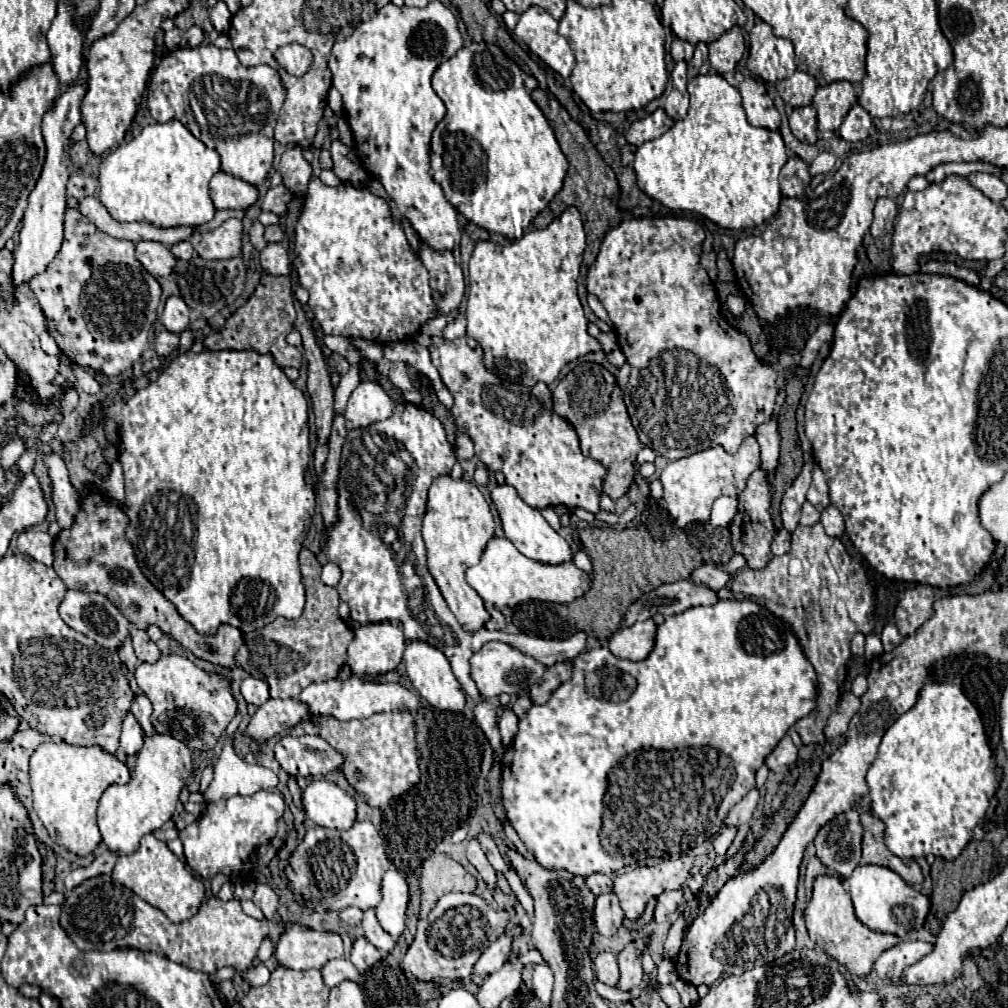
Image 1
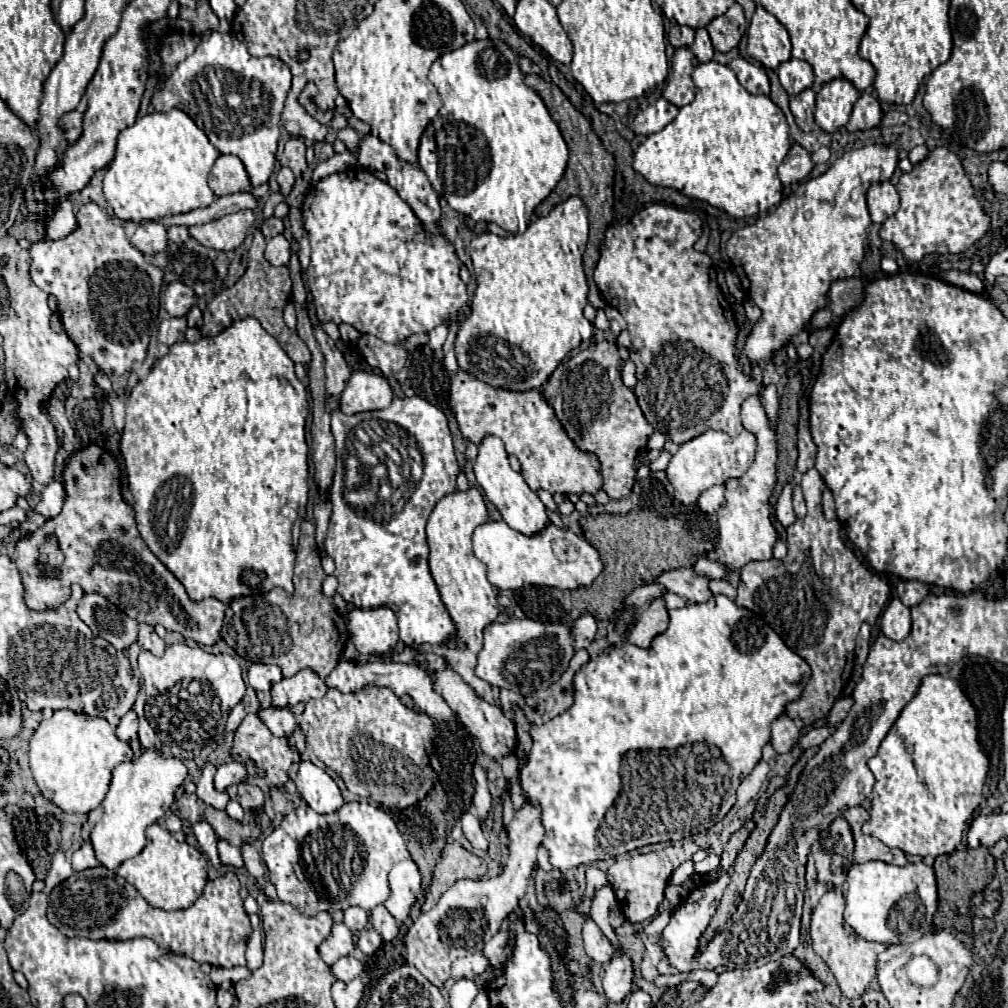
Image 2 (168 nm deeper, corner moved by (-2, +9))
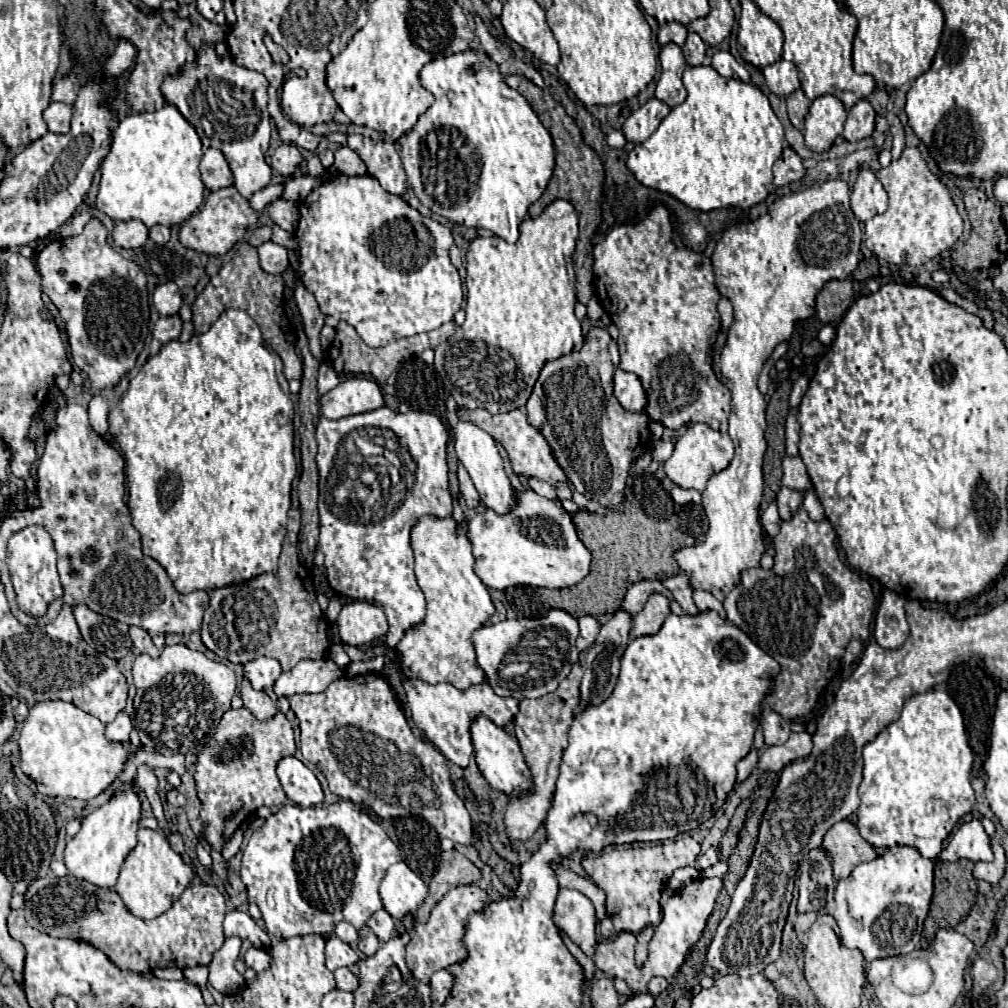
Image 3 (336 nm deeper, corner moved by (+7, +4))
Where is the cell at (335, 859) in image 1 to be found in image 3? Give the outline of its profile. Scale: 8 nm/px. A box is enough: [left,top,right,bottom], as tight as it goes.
[241,799,401,939]

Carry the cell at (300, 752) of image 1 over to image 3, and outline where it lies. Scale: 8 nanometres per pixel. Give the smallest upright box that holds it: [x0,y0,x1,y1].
[241,681,277,721]

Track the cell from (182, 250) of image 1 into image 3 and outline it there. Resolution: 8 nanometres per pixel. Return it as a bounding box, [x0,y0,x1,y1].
[149,225,171,245]

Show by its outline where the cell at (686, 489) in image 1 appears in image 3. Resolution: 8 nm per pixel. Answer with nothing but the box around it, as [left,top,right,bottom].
[663,423,735,491]

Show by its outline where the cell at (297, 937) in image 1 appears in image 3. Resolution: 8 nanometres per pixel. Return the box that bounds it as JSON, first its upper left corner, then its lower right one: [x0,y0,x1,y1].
[325,935,359,971]

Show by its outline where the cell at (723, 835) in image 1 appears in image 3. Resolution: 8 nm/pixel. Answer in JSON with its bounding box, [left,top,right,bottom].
[669,867,699,889]

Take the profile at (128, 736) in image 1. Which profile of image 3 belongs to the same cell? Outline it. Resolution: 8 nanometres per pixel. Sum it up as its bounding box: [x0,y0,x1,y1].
[105,711,133,743]

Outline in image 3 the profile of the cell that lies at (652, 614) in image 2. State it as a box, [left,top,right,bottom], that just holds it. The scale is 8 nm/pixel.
[629,593,669,639]

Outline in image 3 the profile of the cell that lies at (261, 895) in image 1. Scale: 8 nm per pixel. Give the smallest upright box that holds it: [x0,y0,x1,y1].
[209,937,245,995]

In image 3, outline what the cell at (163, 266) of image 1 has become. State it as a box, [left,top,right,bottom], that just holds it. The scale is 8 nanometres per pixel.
[113,221,149,249]

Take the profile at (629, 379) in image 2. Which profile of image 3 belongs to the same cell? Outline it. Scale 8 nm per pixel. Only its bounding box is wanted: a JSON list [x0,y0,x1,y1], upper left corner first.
[615,369,645,413]

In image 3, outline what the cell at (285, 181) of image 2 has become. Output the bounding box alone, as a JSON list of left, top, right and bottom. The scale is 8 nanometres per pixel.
[269,197,299,233]

